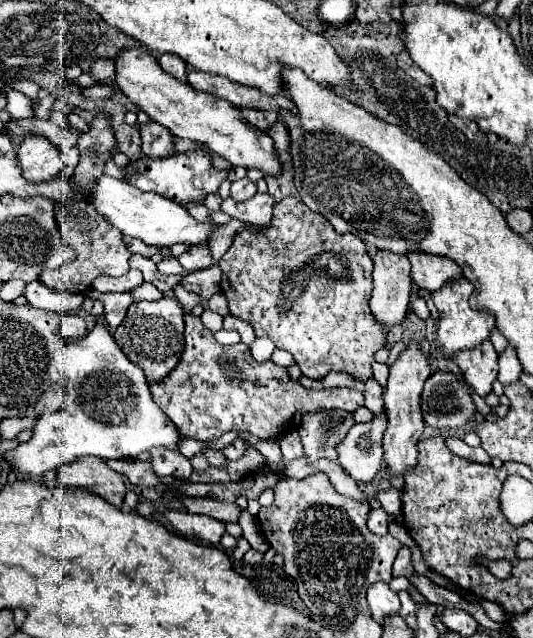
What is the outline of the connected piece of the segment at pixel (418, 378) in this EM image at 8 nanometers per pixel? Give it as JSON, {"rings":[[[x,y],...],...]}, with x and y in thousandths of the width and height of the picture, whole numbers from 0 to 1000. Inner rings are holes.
{"rings":[[[767,539],[764,549],[734,574],[730,599],[722,608],[722,646],[726,646],[726,674],[719,683],[722,727],[730,746],[756,746],[760,737],[771,737],[782,727],[782,693],[794,680],[797,661],[790,649],[790,614],[797,596],[809,589],[801,558],[794,558],[786,539]]]}

